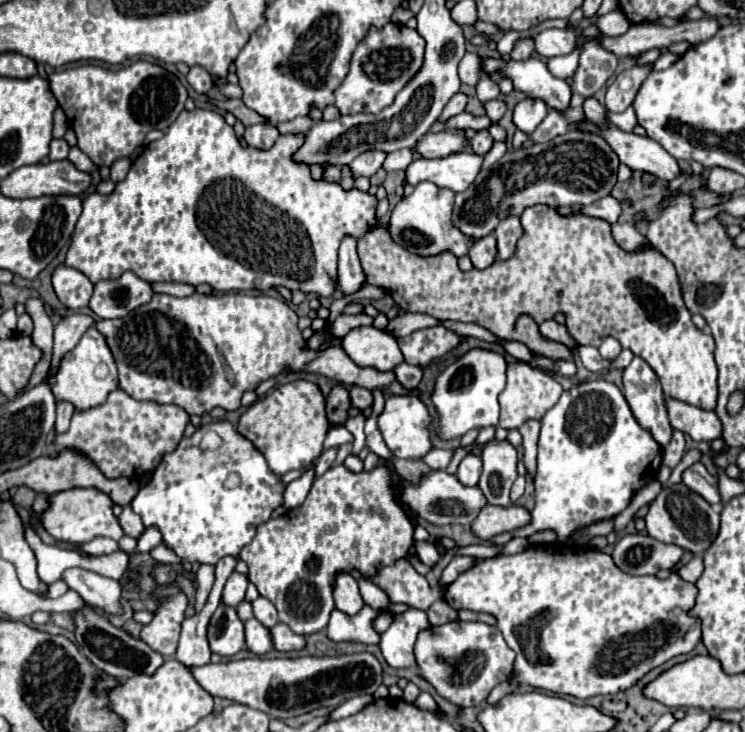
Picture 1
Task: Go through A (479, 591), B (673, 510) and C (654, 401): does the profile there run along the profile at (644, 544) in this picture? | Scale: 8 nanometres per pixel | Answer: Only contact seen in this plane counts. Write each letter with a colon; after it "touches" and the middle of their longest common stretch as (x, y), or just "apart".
A: touches (626, 571)
B: touches (665, 541)
C: apart

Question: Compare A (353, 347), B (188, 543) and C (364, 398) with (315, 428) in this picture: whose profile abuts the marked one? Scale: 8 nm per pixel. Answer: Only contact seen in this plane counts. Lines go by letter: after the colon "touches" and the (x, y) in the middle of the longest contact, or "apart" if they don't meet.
A: apart
B: touches (258, 451)
C: apart

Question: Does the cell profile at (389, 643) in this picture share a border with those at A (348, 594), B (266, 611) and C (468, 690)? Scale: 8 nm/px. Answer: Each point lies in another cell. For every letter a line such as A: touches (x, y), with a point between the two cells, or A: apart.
A: apart
B: apart
C: touches (415, 643)

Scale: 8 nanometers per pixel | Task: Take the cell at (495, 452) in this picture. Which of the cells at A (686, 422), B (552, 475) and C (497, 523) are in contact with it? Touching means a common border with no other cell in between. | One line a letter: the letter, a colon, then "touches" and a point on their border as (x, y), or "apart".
A: apart
B: apart
C: touches (498, 504)

